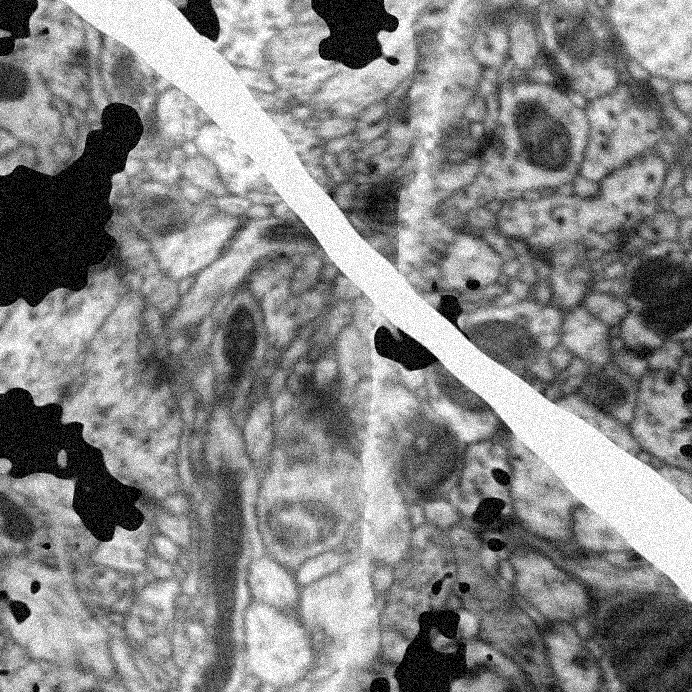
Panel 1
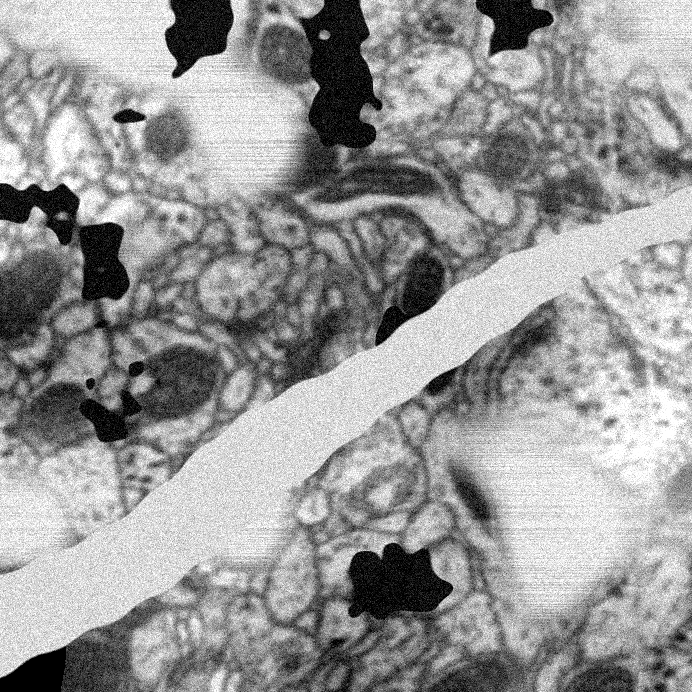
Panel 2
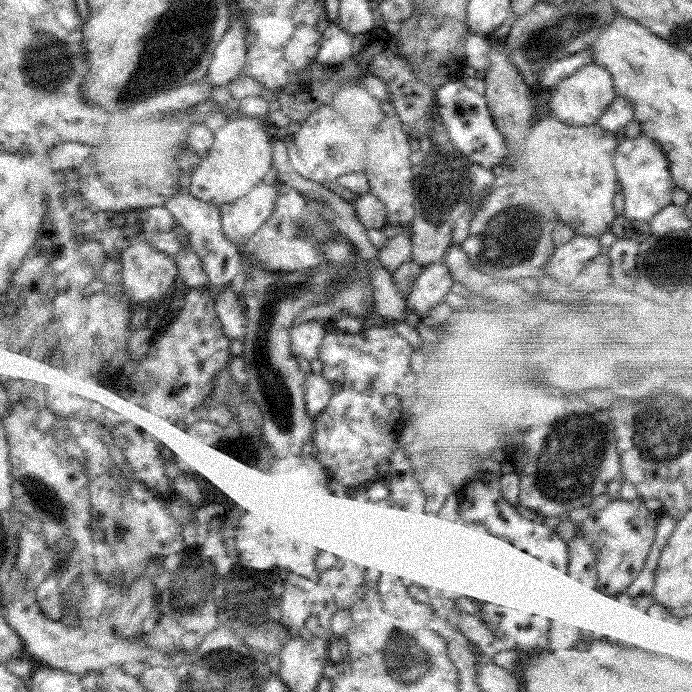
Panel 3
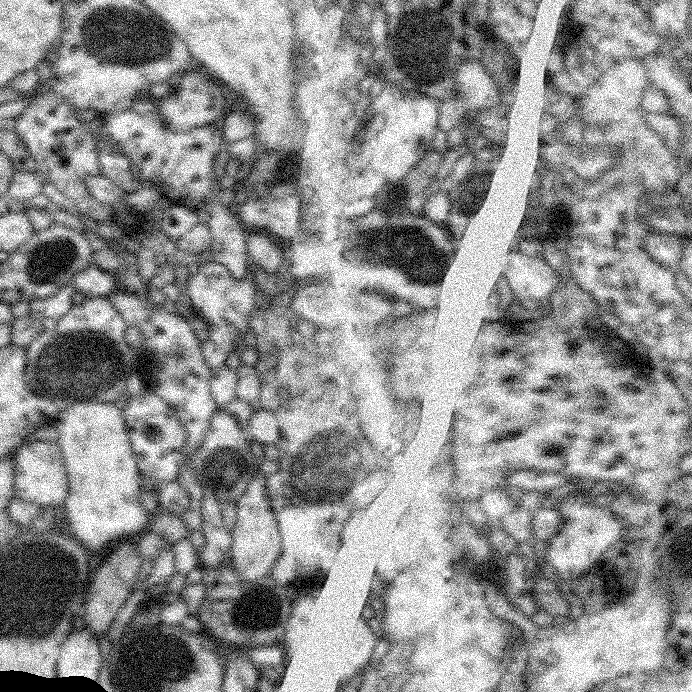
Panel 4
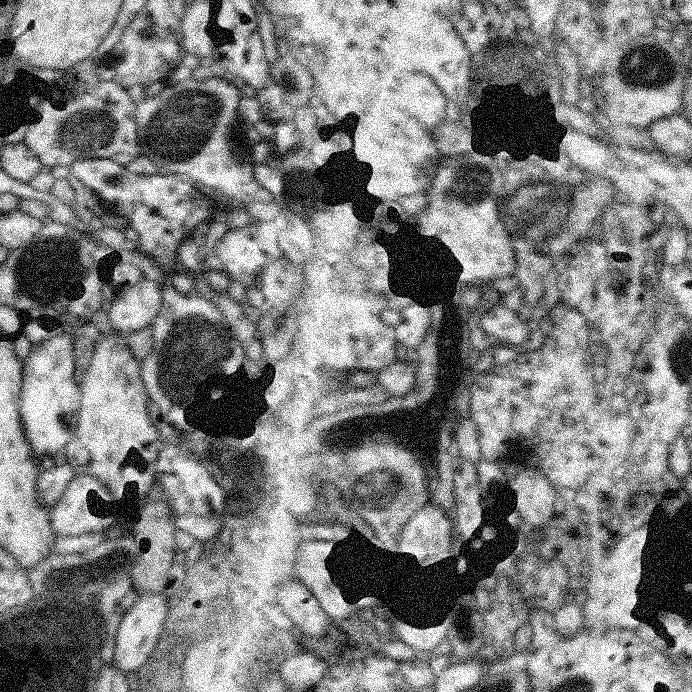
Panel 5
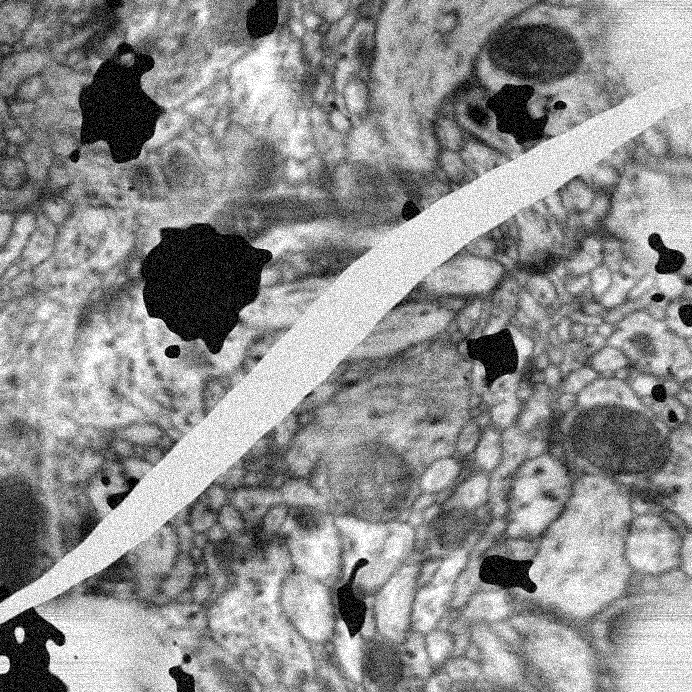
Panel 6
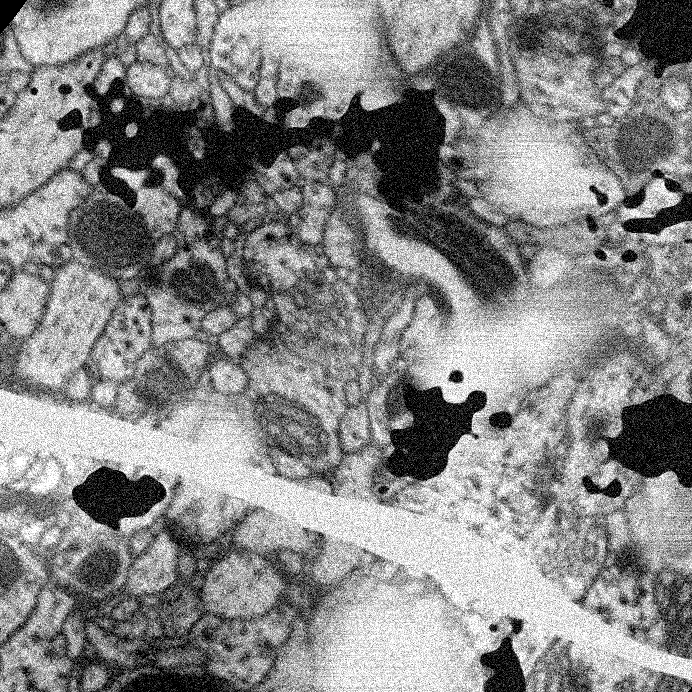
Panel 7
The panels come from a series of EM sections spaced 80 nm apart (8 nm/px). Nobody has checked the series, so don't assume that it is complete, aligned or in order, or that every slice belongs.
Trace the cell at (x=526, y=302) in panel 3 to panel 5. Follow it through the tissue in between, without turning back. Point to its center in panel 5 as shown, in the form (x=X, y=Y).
(x=235, y=318)

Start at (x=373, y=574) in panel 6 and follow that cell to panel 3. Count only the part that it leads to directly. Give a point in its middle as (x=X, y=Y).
(x=327, y=145)

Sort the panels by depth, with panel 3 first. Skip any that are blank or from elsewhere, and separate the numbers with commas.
3, 5, 1, 2, 7, 4, 6

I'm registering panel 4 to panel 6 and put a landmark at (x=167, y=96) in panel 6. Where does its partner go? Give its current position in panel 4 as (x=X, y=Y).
(x=497, y=118)

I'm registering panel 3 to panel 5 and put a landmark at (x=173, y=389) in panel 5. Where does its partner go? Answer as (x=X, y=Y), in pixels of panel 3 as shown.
(x=522, y=212)

